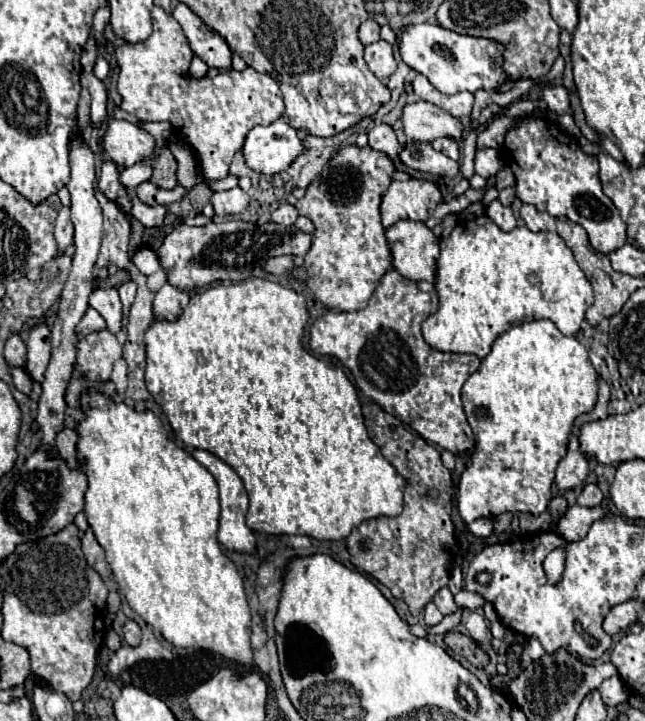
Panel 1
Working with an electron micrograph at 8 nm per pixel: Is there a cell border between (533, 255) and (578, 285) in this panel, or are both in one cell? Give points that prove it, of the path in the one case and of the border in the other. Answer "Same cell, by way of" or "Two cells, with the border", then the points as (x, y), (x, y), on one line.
Same cell, by way of (573, 282)

